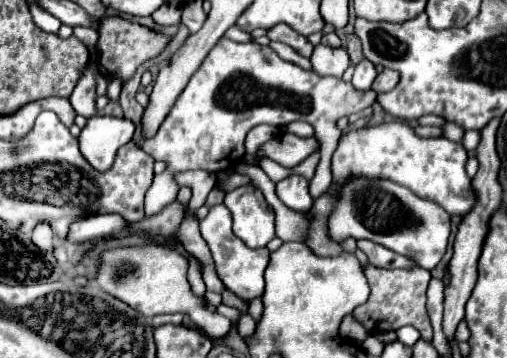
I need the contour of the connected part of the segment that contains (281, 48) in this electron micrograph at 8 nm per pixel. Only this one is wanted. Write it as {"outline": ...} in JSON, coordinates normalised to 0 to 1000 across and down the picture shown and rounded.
{"outline":[[[535,115],[531,128],[558,168],[576,173],[576,176],[592,184],[592,190],[600,190],[600,196],[611,196],[611,190],[615,190],[615,184],[611,184],[611,168],[607,168],[607,162],[600,162],[600,156],[590,154],[572,128],[568,128],[560,120],[554,120],[554,117],[540,117],[540,115]]]}

